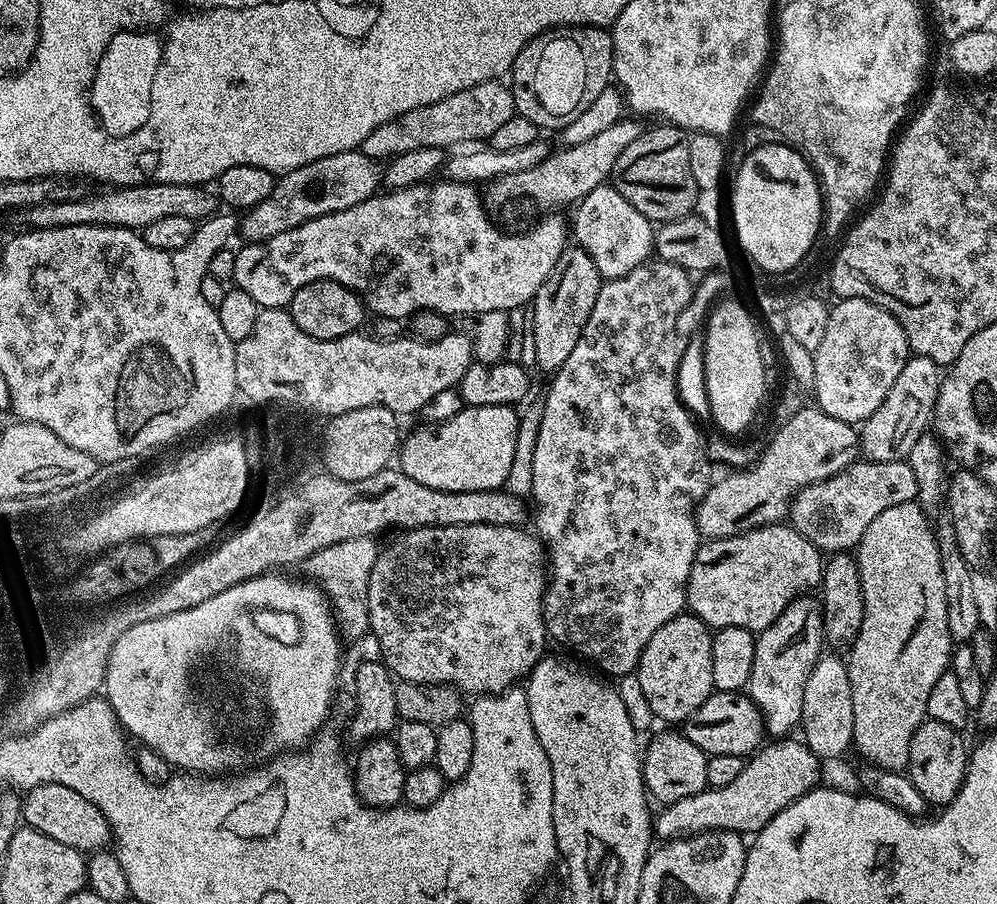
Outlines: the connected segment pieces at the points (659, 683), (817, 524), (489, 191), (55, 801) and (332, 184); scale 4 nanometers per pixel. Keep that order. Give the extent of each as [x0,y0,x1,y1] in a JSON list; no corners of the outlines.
[[634,616,713,726],[788,460,916,552],[482,118,645,232],[22,782,113,854],[238,150,382,244]]

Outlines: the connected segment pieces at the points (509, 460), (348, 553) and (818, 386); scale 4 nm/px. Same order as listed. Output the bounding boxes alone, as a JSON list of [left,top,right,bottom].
[[398,404,516,490],[306,536,378,640],[815,298,910,426]]

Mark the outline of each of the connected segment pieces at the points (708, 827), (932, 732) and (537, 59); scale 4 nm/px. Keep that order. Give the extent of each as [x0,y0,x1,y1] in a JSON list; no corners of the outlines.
[[654,738,821,842],[906,719,970,805],[510,28,612,130]]

